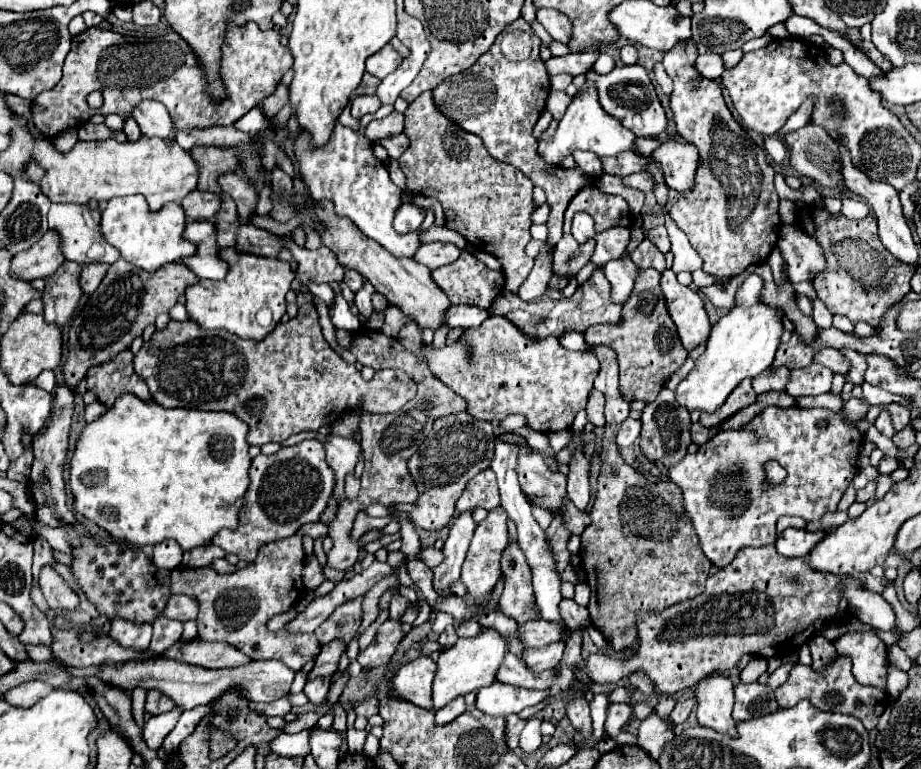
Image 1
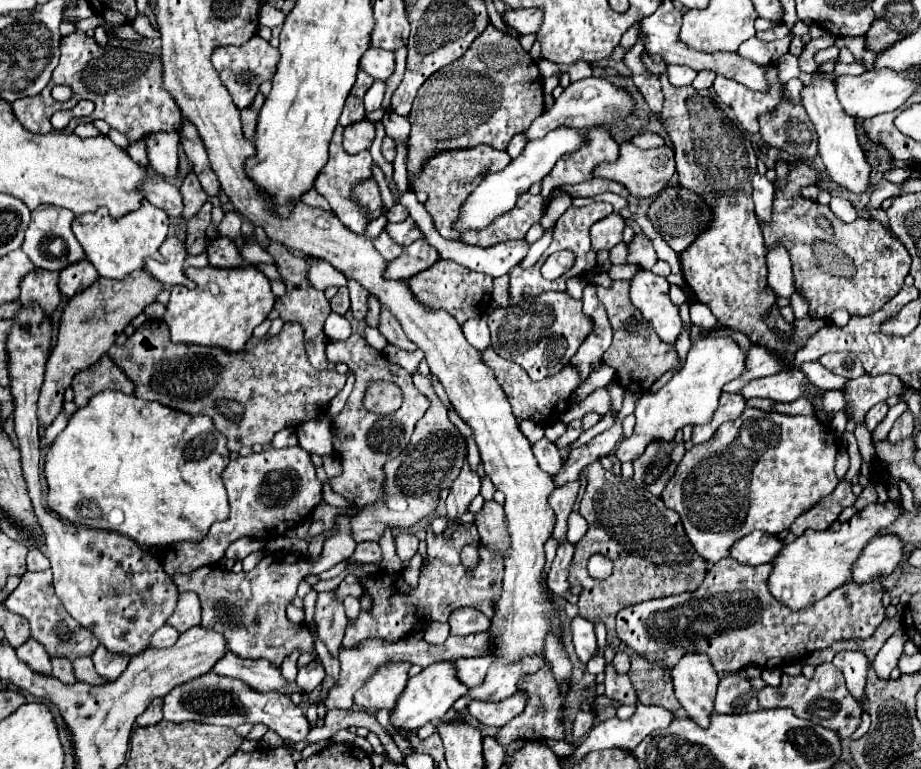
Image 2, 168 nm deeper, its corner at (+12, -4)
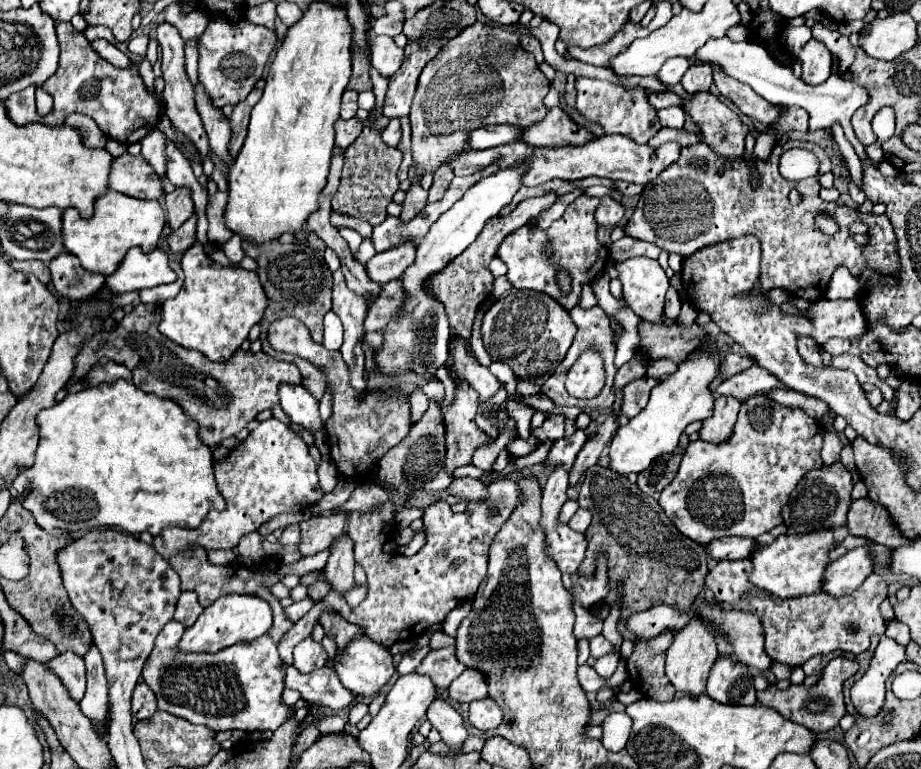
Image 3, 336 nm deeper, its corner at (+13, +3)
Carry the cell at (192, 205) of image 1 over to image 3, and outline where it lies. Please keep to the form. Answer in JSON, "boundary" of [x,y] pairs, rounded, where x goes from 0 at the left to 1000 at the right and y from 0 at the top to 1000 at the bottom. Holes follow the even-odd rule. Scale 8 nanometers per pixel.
{"boundary":[[[135,199],[122,212],[122,225],[117,230],[117,246],[135,251],[148,259],[172,259],[176,248],[176,235],[169,222],[156,209],[154,202]]]}

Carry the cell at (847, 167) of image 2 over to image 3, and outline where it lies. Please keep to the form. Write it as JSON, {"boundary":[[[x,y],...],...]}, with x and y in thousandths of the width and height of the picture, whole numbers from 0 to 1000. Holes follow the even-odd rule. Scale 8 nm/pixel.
{"boundary":[[[879,51],[871,66],[866,69],[866,77],[871,82],[871,103],[879,111],[890,111],[901,100],[903,92],[903,72],[897,64],[895,56],[888,51]]]}

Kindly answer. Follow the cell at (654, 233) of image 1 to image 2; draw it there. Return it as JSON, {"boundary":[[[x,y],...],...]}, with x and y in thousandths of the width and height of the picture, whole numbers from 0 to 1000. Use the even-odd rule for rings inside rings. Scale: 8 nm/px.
{"boundary":[[[689,304],[687,315],[683,317],[683,336],[689,343],[696,343],[698,351],[707,351],[709,343],[713,341],[713,330],[709,325],[709,317],[705,309],[700,309],[698,304]]]}

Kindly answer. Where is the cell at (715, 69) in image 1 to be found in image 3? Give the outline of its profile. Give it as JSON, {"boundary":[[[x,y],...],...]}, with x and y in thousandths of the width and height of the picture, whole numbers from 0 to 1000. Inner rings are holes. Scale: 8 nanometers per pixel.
{"boundary":[[[732,74],[732,77],[725,77],[719,90],[714,92],[714,103],[721,108],[721,111],[734,111],[738,108],[740,98],[745,95],[745,90],[749,87],[749,79],[743,77],[743,74]]]}

